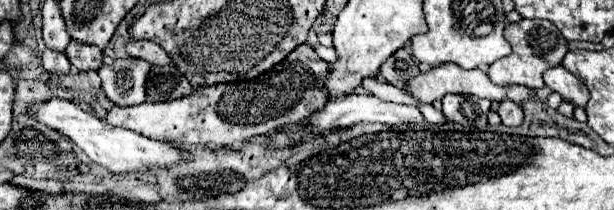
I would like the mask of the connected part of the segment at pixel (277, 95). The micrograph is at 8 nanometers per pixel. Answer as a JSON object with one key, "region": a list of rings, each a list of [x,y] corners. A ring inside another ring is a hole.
{"region":[[[301,44],[283,62],[255,80],[197,88],[187,98],[171,102],[143,102],[127,108],[115,106],[109,110],[105,122],[161,142],[225,148],[307,120],[329,102],[325,92],[327,76],[329,64],[311,46]]]}

